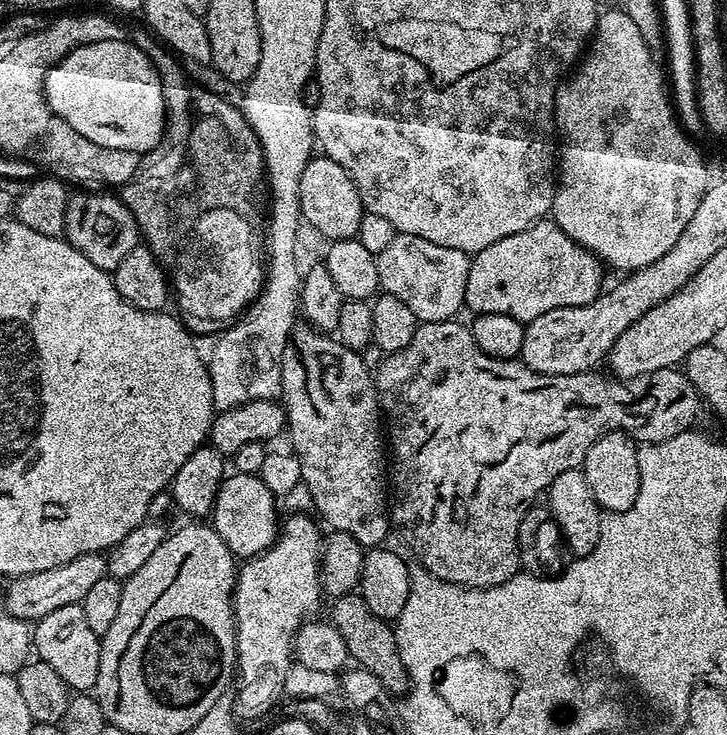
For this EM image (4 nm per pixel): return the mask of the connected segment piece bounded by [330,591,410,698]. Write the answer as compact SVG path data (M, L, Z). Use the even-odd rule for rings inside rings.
M359 591L335 597L331 603L330 623L338 630L338 634L342 634L342 642L346 642L349 657L359 667L370 670L370 674L374 674L374 678L378 678L378 682L386 686L386 690L393 698L403 697L410 685L406 666L402 666L402 654L398 654L398 642L393 625L389 621L378 618L378 614L374 614L374 610L366 606Z

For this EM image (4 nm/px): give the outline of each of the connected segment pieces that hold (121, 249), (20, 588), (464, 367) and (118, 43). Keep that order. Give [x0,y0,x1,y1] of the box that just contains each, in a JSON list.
[[63,190,141,274],[2,553,108,622],[386,318,706,588],[44,39,165,154]]

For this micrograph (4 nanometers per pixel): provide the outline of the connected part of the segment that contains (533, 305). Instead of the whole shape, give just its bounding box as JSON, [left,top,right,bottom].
[464,218,605,322]

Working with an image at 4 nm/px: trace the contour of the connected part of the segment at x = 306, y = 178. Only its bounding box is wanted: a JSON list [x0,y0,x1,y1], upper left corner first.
[298,154,365,241]

